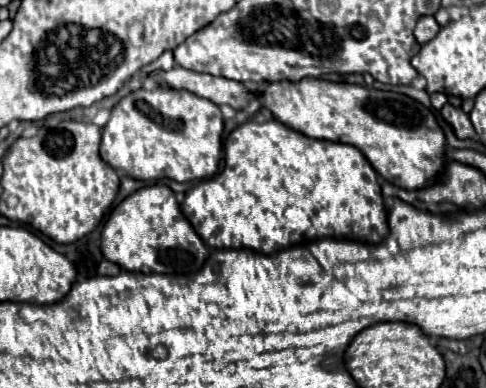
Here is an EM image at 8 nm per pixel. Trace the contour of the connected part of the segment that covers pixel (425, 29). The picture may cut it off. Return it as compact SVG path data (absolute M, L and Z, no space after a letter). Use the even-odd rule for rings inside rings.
M421 16L413 34L415 34L415 38L417 38L419 44L425 44L425 42L429 42L439 32L439 28L441 26L435 22L433 16Z

